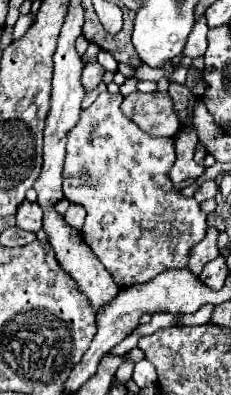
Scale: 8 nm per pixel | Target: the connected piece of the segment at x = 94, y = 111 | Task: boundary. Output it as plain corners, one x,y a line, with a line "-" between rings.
102,92
98,100
82,110
78,124
68,132
66,160
62,172
62,190
66,200
82,204
88,212
82,226
84,238
100,258
120,288
152,280
166,268
184,269
188,252
206,234
206,214
192,198
182,198
172,190
170,168
176,160
172,138
150,138
120,112
122,94

